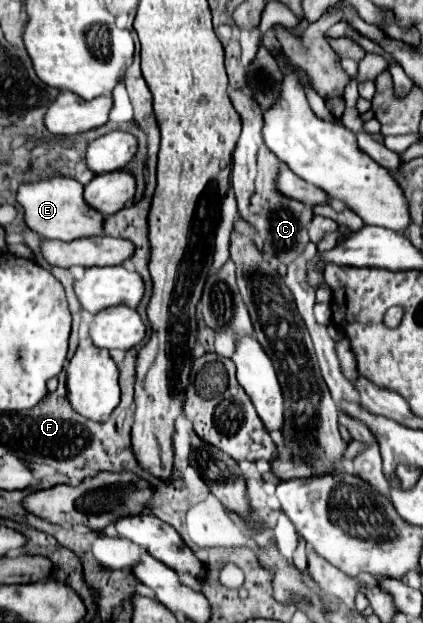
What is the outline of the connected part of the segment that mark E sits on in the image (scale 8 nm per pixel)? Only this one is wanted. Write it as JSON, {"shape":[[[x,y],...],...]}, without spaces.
{"shape":[[[54,176],[38,182],[20,184],[16,202],[24,208],[24,220],[30,230],[34,230],[40,238],[52,240],[74,240],[82,236],[98,236],[102,234],[104,216],[92,210],[82,198],[84,186],[66,176]]]}

